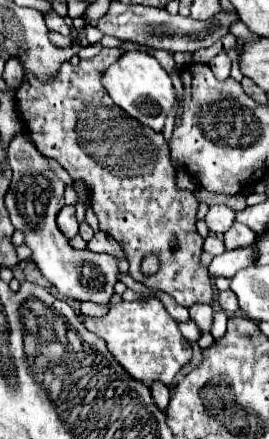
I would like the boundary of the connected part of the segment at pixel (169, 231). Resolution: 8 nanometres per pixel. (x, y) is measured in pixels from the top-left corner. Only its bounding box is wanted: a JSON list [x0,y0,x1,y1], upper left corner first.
[16,48,214,308]

